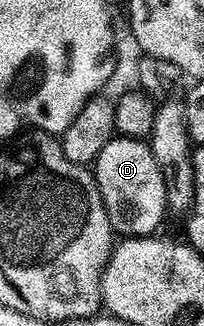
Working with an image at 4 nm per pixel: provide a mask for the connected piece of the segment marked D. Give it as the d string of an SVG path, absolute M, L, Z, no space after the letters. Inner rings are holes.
M117 135L98 154L94 165L96 185L113 229L121 237L153 235L169 211L168 191L164 176L154 158L151 147L144 140L131 140L128 136Z

